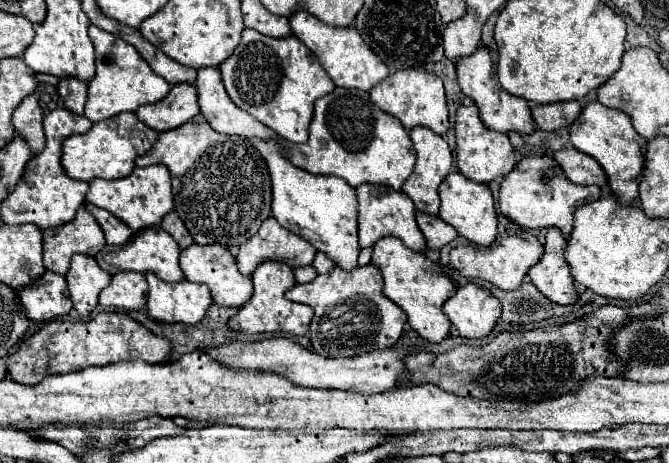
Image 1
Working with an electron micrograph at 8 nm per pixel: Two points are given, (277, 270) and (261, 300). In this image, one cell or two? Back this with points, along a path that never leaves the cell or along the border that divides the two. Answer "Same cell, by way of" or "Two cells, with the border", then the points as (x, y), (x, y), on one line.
Same cell, by way of (264, 298)

